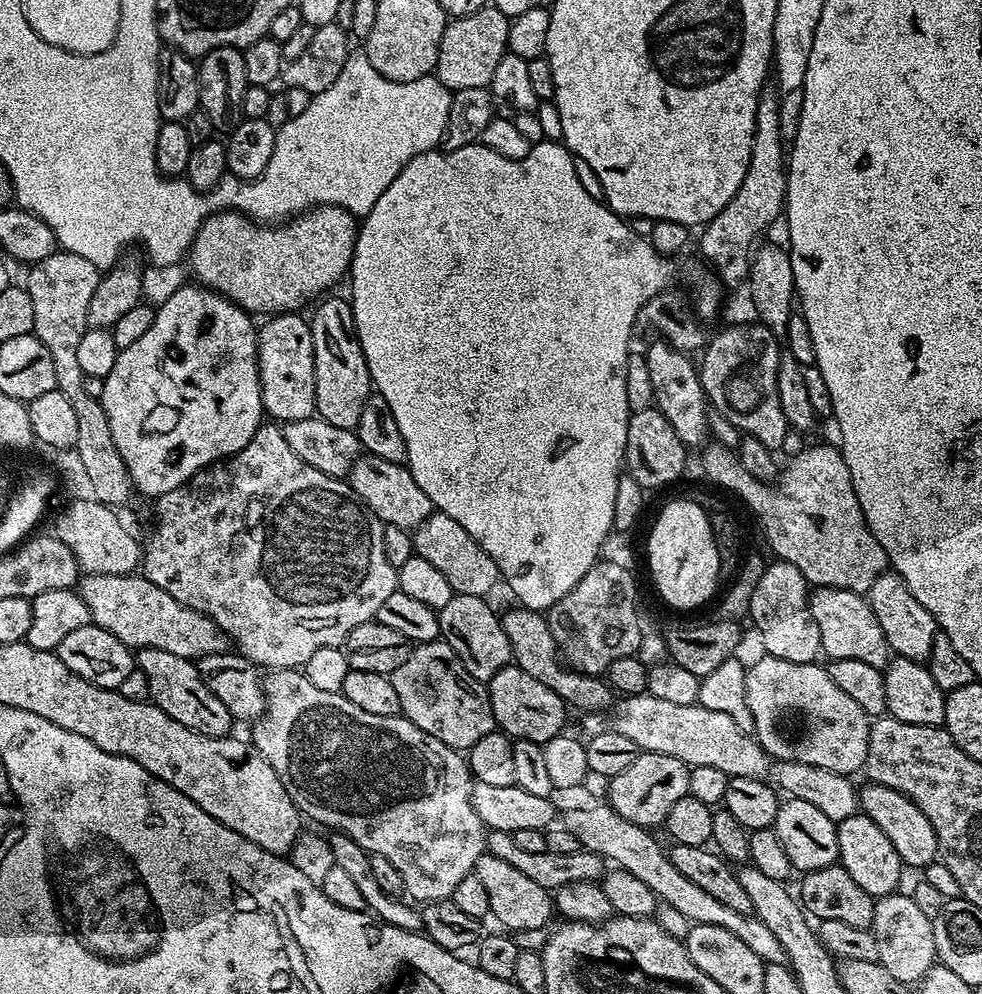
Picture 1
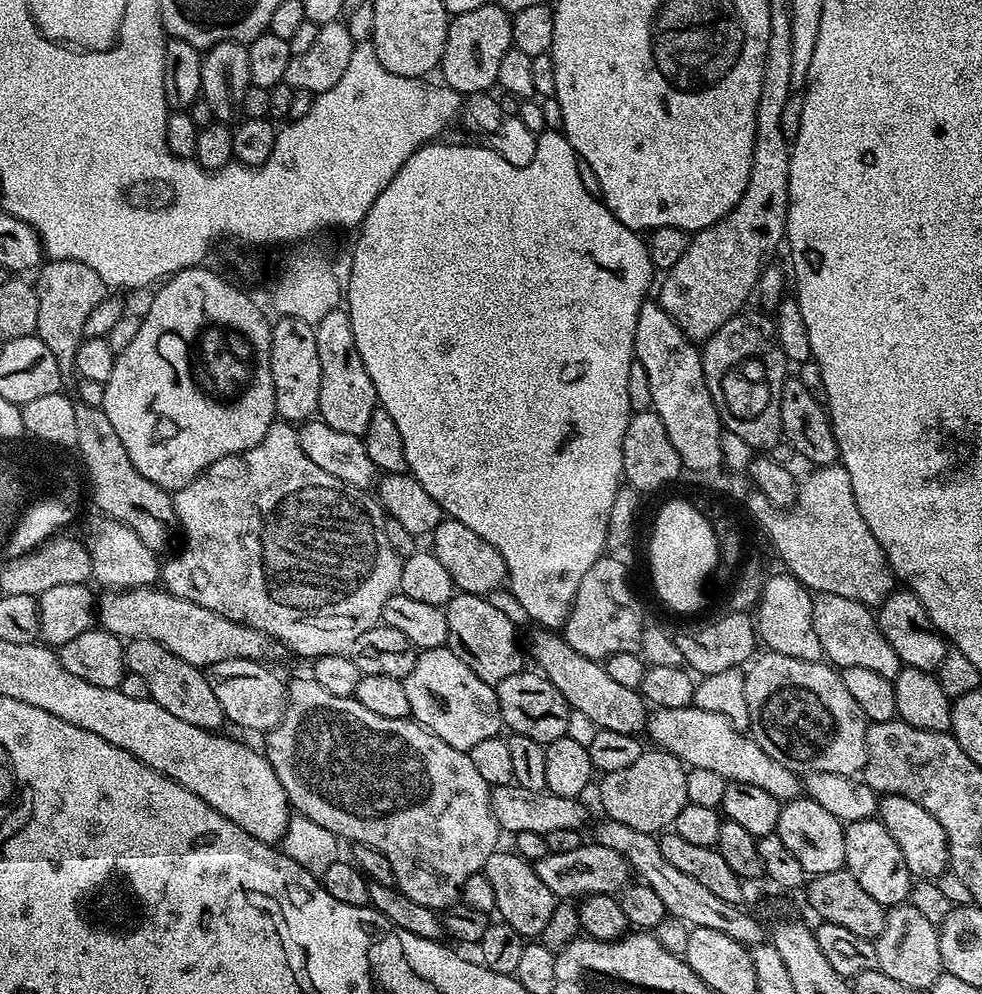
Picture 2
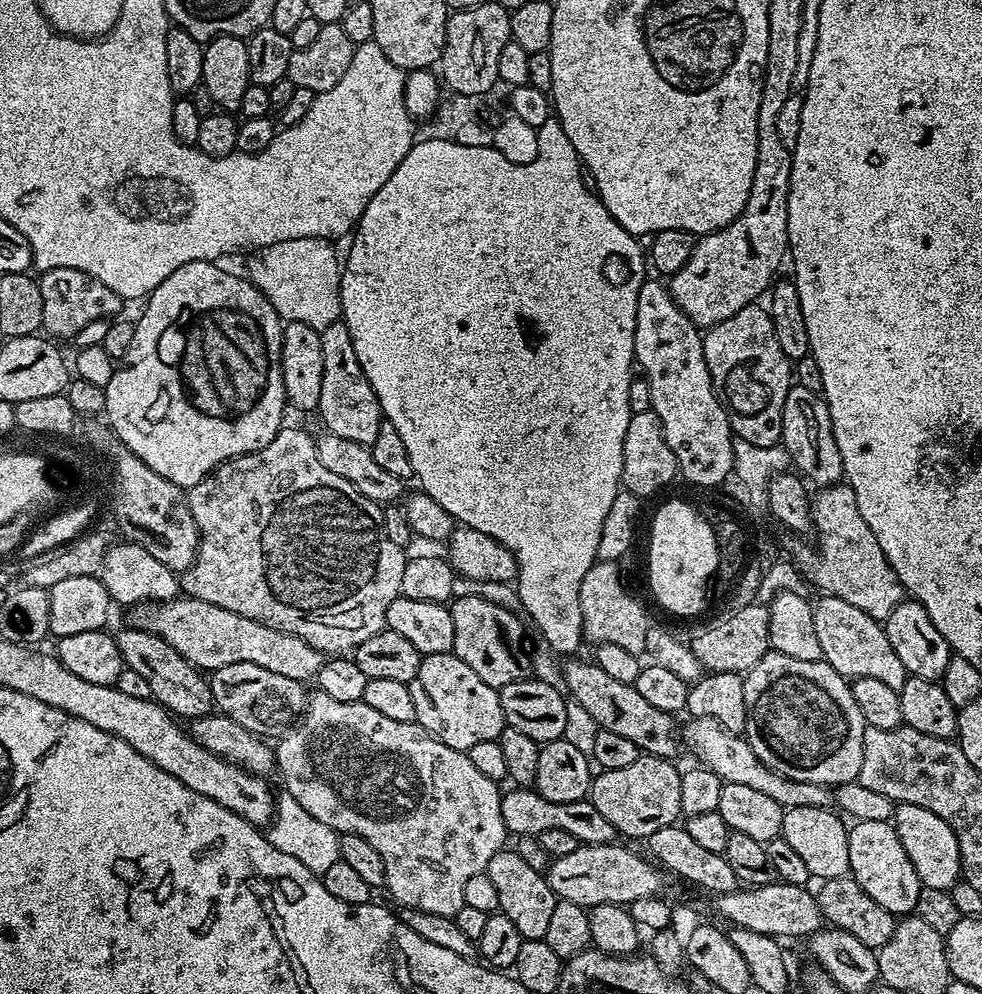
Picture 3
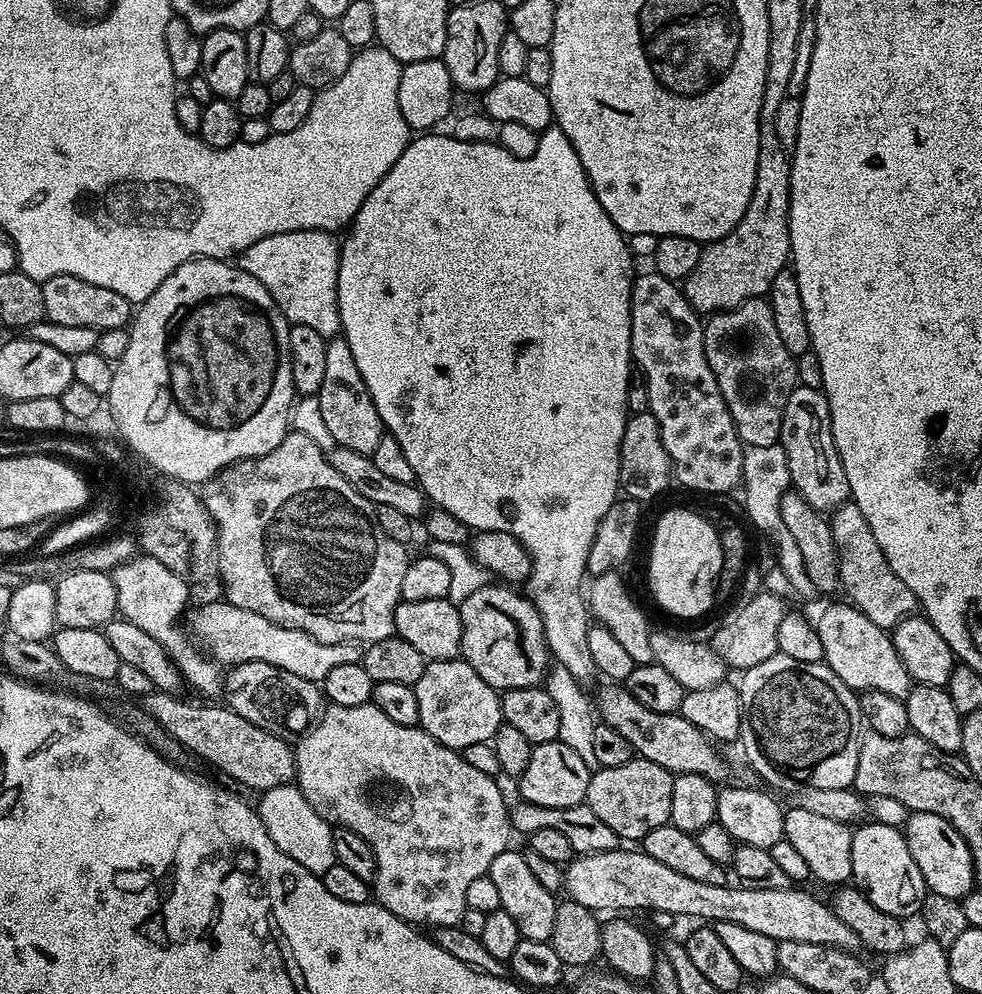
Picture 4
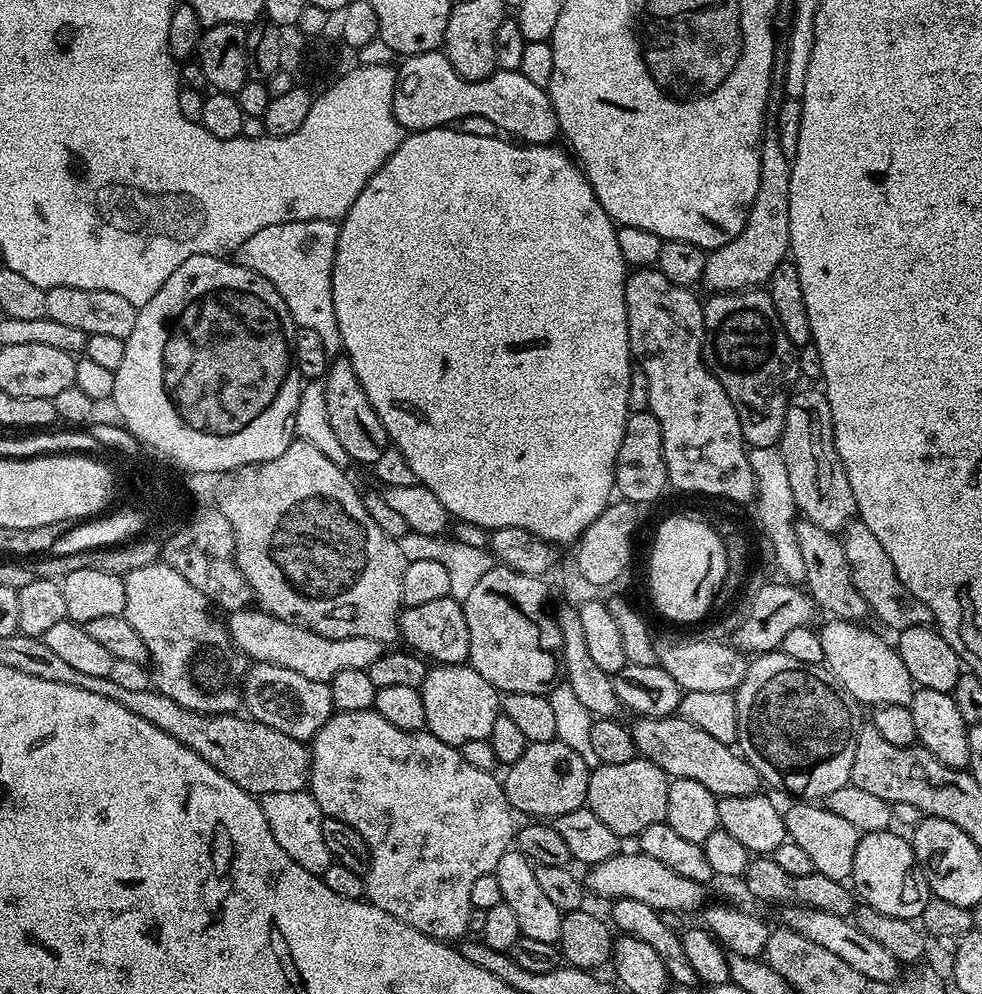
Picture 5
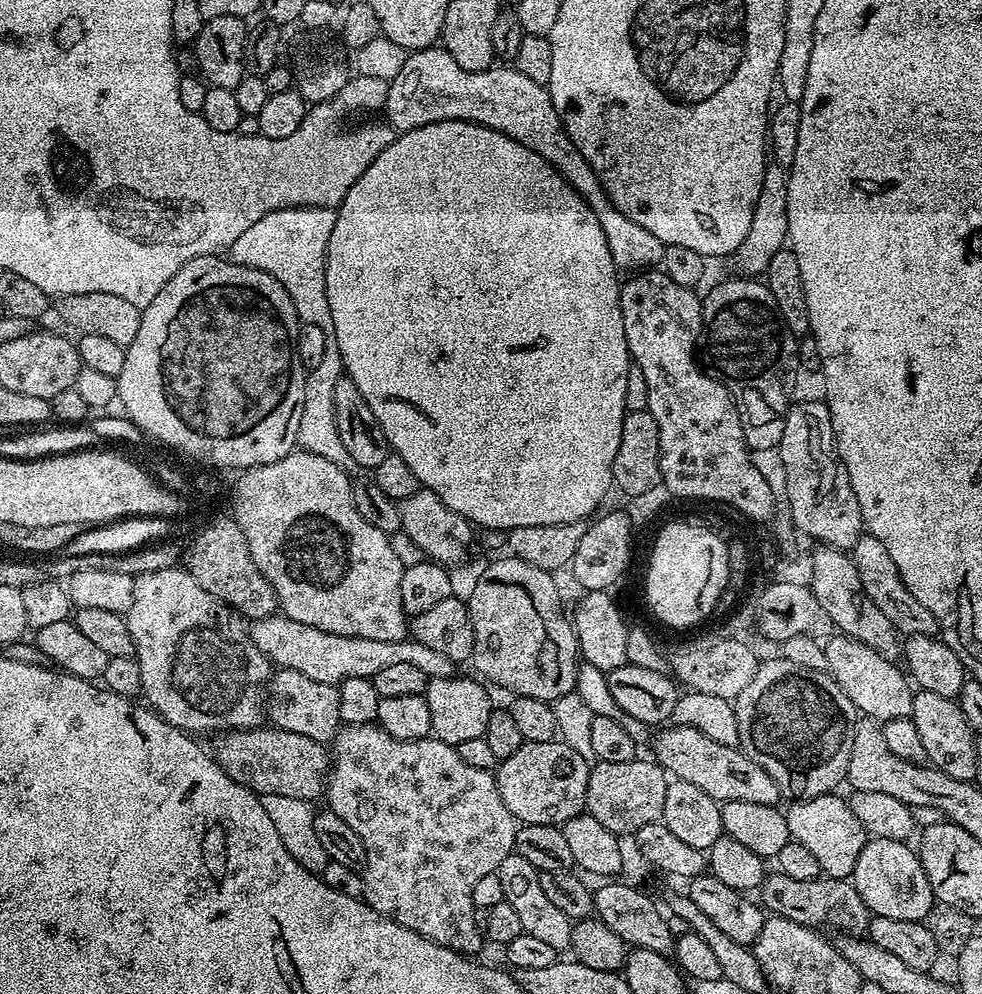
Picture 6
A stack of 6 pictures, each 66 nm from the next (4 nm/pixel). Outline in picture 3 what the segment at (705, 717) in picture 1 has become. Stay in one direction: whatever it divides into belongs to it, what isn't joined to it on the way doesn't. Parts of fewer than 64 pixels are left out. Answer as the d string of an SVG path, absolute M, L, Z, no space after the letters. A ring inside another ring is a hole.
M712 718L689 719L688 725L682 728L682 744L689 748L697 756L699 763L706 768L712 768L714 774L718 774L721 780L730 784L750 786L754 790L762 790L762 794L774 798L786 810L794 806L818 806L828 808L833 803L834 796L825 785L811 784L810 782L794 782L779 776L774 770L770 770L754 754L754 750L748 745L743 735L726 730L718 726Z

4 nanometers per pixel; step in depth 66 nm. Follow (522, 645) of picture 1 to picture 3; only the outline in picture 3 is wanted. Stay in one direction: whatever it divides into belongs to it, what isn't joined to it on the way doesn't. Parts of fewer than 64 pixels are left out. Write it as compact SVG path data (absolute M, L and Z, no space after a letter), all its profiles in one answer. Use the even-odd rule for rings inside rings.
M580 658L565 659L568 660L564 664L564 680L568 683L566 692L571 703L575 707L577 704L596 723L597 729L610 730L610 734L619 734L622 738L630 738L630 742L634 742L634 746L638 746L641 753L649 756L660 756L664 760L672 760L675 757L675 752L681 751L682 740L678 735L678 724L676 728L675 722L672 721L675 720L673 713L658 710L658 706L650 706L650 702L646 702L646 698L642 698L642 694L638 694L635 684L623 684L610 678L610 674L605 674L591 659L576 659Z

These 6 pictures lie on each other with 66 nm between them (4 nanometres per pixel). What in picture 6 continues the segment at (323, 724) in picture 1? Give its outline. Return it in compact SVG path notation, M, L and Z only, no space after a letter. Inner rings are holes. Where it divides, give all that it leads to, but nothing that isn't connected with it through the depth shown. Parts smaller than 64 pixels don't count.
M345 724L336 733L335 740L330 744L330 771L326 785L327 807L342 822L349 824L354 834L362 838L362 842L368 851L368 863L362 873L364 878L363 901L369 904L378 914L422 934L426 939L433 940L435 944L441 944L447 948L453 948L461 954L476 954L482 944L482 929L474 922L474 914L478 909L474 906L474 886L480 879L486 878L491 872L499 873L502 862L507 856L513 855L516 847L516 829L518 821L515 816L506 810L506 802L502 802L502 794L498 794L496 777L492 772L477 770L467 762L458 758L455 747L441 740L429 738L427 740L395 740L382 730L379 724Z

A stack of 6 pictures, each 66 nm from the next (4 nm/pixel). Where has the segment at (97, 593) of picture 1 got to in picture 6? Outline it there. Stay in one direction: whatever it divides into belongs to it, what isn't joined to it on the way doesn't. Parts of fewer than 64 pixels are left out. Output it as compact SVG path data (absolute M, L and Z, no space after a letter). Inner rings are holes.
M273 614L261 620L251 621L250 631L254 638L254 646L258 646L258 650L262 650L262 654L266 654L266 658L271 660L277 669L298 670L298 674L306 674L306 678L314 678L314 682L339 686L346 678L371 680L374 674L386 670L389 666L418 666L418 670L422 670L422 674L426 674L429 680L446 678L454 672L454 661L446 658L446 654L437 654L435 650L430 650L430 646L422 646L422 642L411 638L378 642L378 638L354 638L342 634L330 634L326 630L318 630L318 626L306 626L306 622L294 622L283 614Z

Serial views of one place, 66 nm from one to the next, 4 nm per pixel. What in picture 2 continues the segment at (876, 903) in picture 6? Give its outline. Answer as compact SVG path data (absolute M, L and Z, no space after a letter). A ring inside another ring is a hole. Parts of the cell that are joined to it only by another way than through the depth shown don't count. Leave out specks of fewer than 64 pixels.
M879 819L853 820L844 829L846 838L846 858L844 859L846 871L858 878L858 886L874 898L874 902L885 906L905 903L912 892L914 877L912 871L906 866L906 858L890 838L890 830L880 823Z

